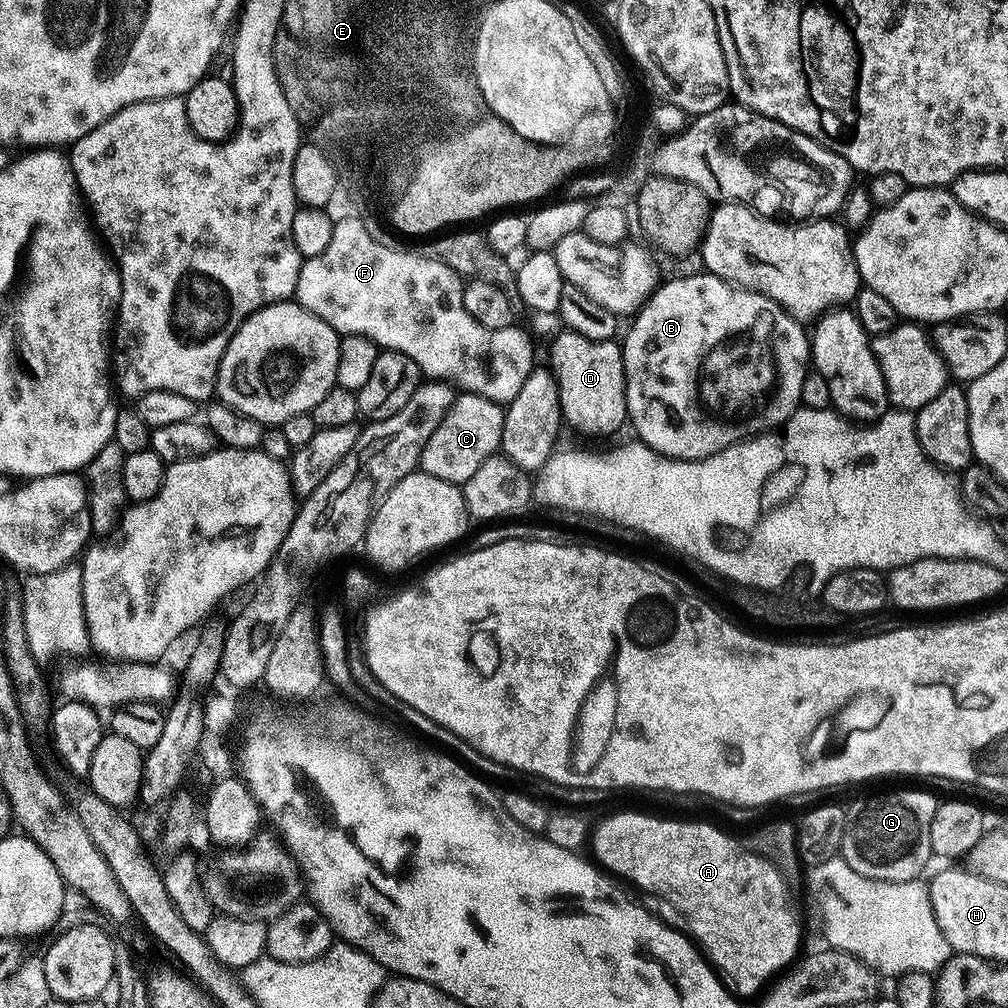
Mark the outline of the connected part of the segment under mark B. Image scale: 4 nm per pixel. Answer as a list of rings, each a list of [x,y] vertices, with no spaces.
[[[701,271],[701,276],[688,276],[685,280],[668,280],[661,288],[657,287],[652,295],[644,302],[643,309],[635,313],[632,329],[628,337],[622,340],[624,353],[624,393],[628,407],[628,420],[630,428],[637,432],[639,443],[648,445],[663,456],[671,456],[673,460],[704,460],[708,456],[726,450],[732,444],[747,440],[765,430],[771,429],[776,419],[781,419],[779,408],[788,404],[788,396],[784,392],[776,392],[772,396],[772,388],[792,388],[798,390],[802,386],[806,372],[804,368],[805,357],[810,352],[810,336],[801,321],[788,315],[779,304],[774,303],[769,296],[760,292],[749,292],[723,280],[721,276],[713,276],[711,272]]]

